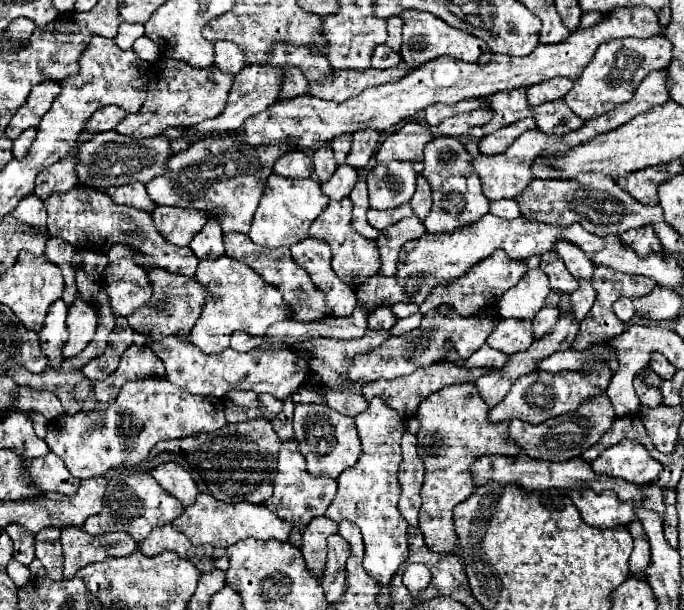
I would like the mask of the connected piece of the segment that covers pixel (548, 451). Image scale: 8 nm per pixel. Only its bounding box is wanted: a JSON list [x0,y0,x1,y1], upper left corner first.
[509,394,615,462]

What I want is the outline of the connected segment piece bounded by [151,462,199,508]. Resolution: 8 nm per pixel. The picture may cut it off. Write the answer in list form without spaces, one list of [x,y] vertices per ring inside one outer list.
[[[167,462],[167,464],[161,464],[159,468],[153,468],[151,476],[159,482],[159,486],[163,490],[167,490],[171,496],[175,496],[185,508],[191,506],[199,494],[189,472],[183,470],[175,462]]]

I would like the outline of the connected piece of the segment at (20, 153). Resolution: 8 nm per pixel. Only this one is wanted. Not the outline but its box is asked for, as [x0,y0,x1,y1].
[12,128,35,160]

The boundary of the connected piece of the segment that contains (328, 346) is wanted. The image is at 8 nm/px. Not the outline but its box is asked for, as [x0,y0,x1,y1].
[291,330,389,390]

